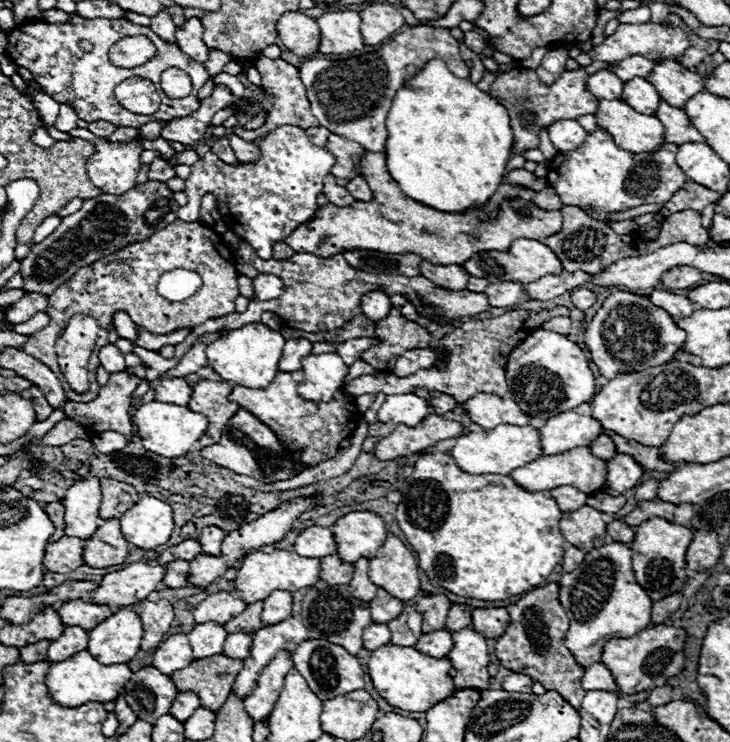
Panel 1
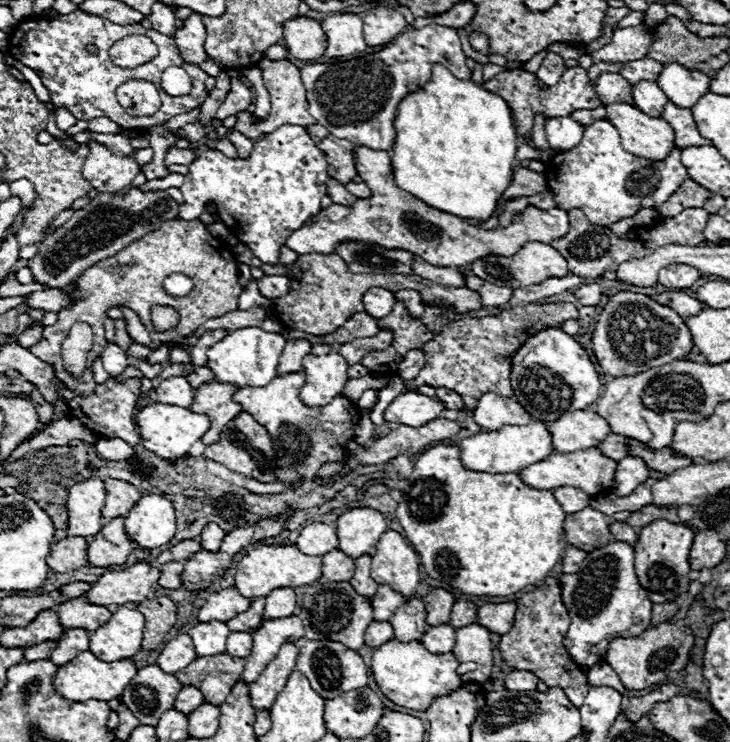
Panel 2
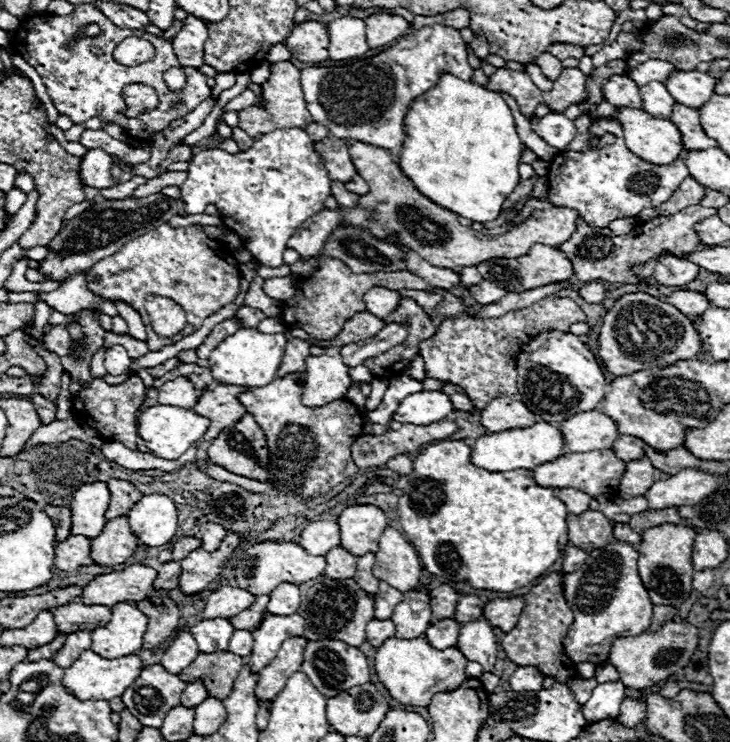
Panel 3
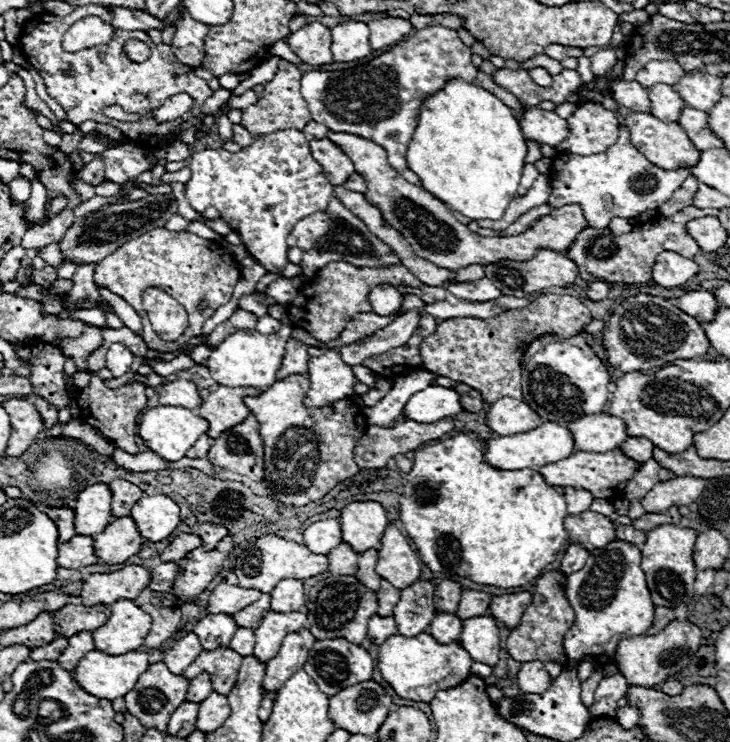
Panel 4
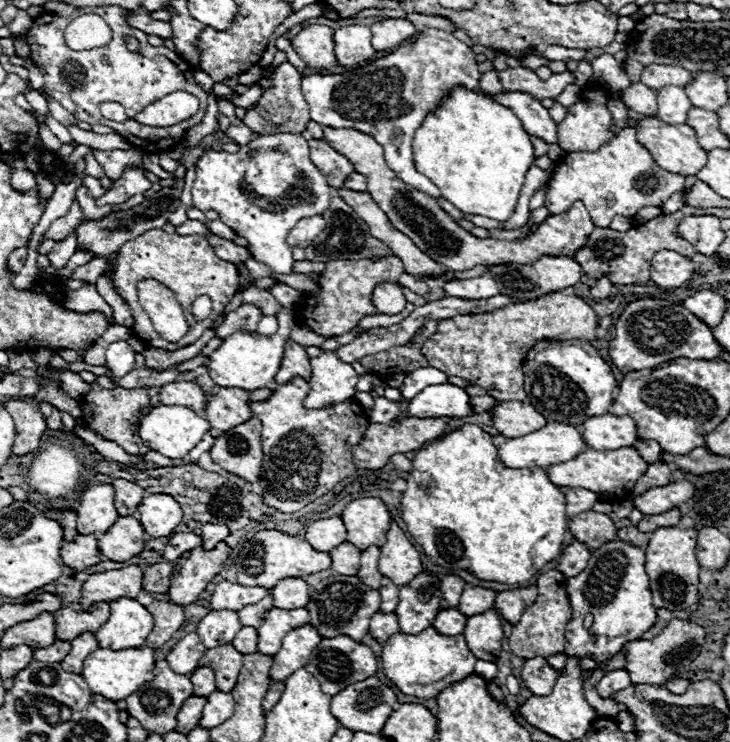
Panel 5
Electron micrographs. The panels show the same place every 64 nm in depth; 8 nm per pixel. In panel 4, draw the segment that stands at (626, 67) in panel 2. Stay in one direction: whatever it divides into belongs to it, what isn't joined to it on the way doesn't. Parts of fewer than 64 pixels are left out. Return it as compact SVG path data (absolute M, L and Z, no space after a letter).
M650 60L644 64L644 68L638 70L636 74L636 82L640 82L642 86L652 86L652 82L664 82L664 84L672 84L678 82L678 78L682 78L686 72L676 64L676 62L658 62L658 60Z

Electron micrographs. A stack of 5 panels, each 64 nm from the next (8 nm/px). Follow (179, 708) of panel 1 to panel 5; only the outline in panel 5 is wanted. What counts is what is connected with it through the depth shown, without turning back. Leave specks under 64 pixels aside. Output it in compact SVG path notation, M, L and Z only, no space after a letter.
M204 668L204 670L196 670L190 676L192 684L194 684L194 696L210 696L216 690L216 678L214 672Z

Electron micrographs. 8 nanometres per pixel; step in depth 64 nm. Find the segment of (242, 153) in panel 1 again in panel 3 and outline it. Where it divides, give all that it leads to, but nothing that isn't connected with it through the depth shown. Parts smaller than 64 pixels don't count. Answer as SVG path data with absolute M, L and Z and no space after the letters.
M232 128L232 140L238 144L240 152L248 150L252 146L252 142L254 142L254 138L250 138L244 130L238 130L238 128Z

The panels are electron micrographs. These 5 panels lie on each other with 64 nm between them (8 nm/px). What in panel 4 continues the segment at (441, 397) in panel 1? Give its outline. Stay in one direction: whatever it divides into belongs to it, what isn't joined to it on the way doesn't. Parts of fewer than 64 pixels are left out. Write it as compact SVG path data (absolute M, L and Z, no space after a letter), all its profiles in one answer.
M456 384L454 390L458 392L460 404L462 404L462 408L464 408L466 412L480 412L480 410L486 408L484 402L482 402L482 398L480 398L480 394L478 394L476 390L468 388L466 384Z

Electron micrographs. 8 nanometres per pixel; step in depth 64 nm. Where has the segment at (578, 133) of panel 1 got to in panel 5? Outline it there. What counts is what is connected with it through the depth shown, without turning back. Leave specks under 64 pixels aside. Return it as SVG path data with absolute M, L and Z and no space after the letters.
M506 92L496 96L496 102L504 102L504 106L508 106L520 118L524 130L530 136L542 138L548 144L558 142L558 122L554 122L550 112L528 94Z

